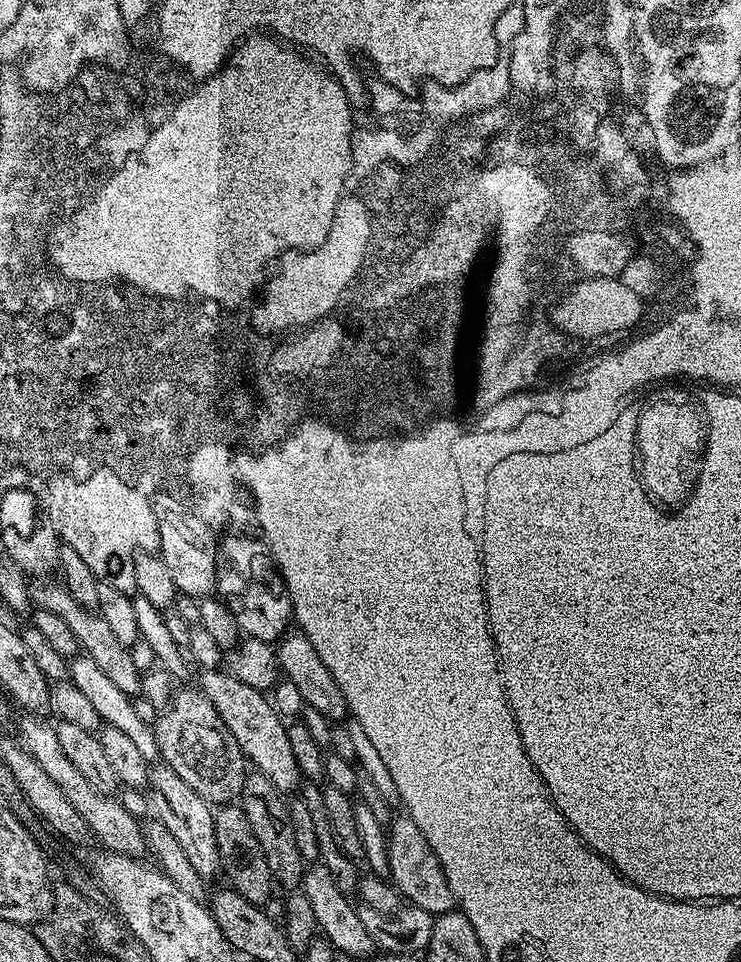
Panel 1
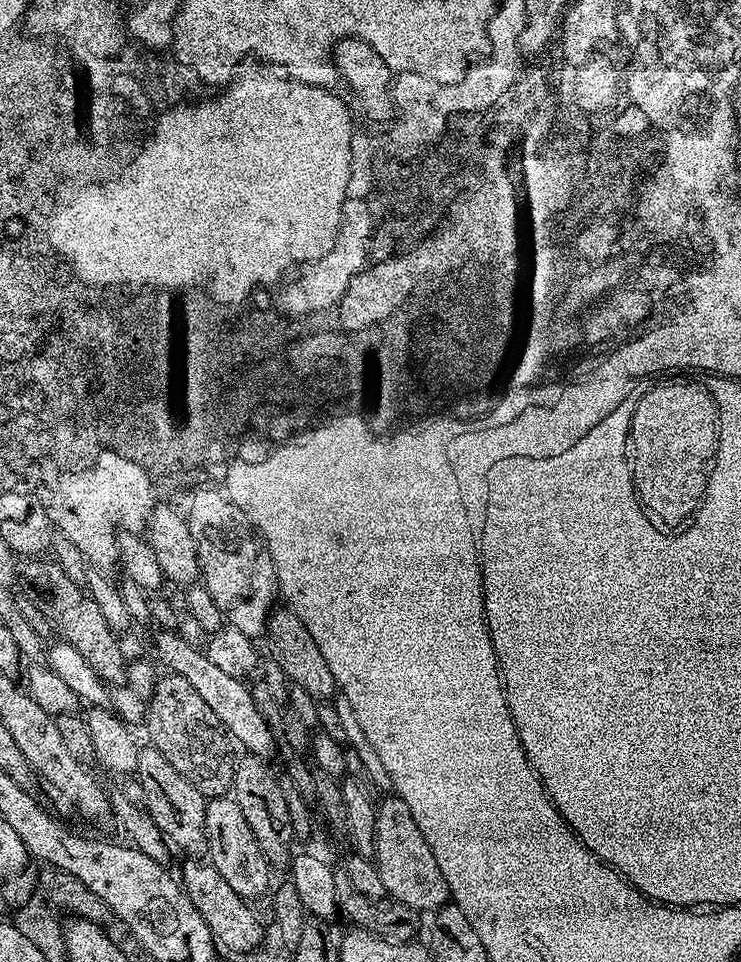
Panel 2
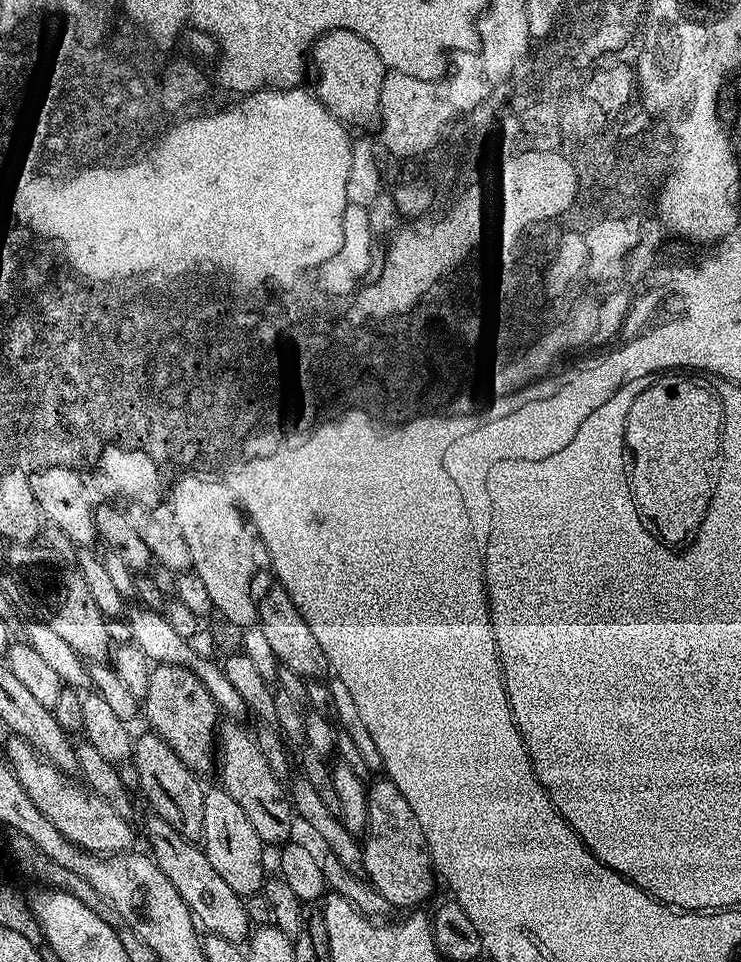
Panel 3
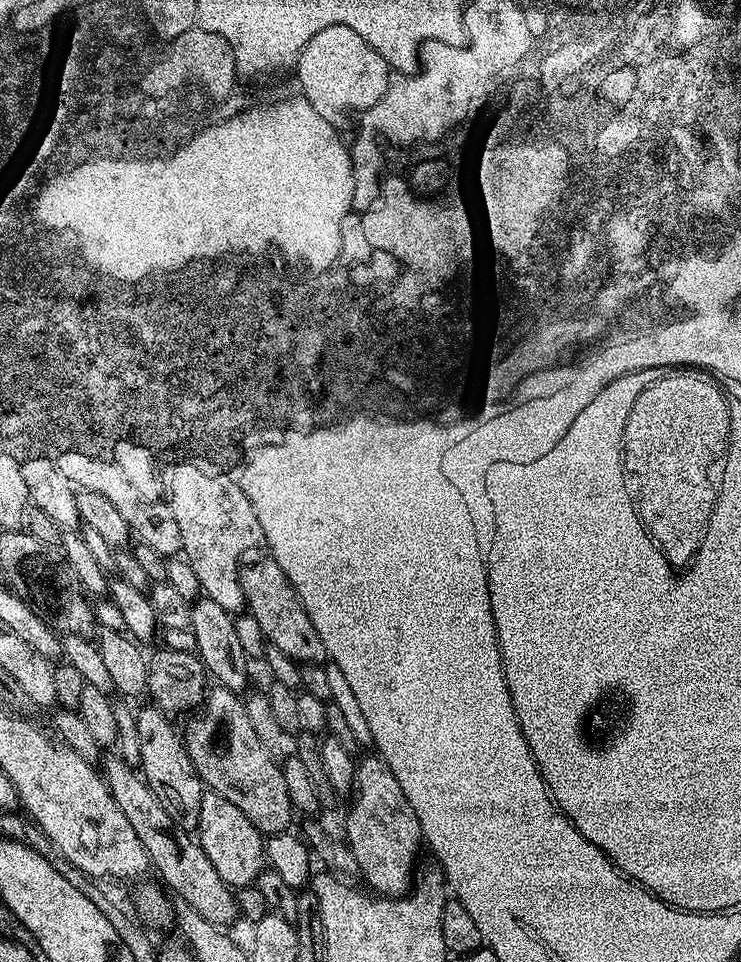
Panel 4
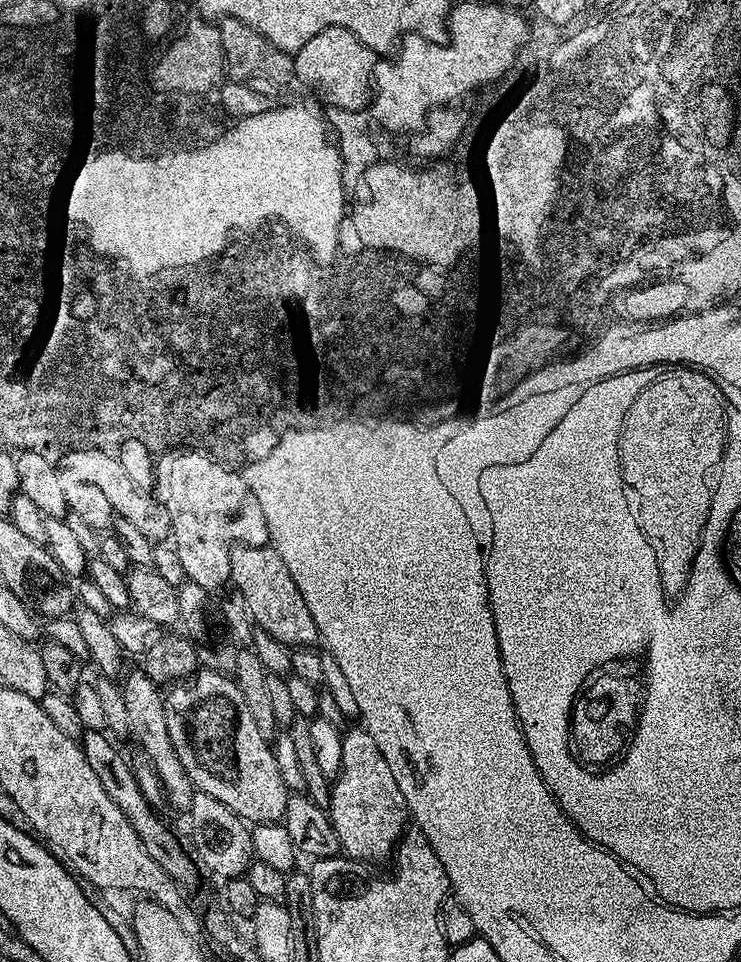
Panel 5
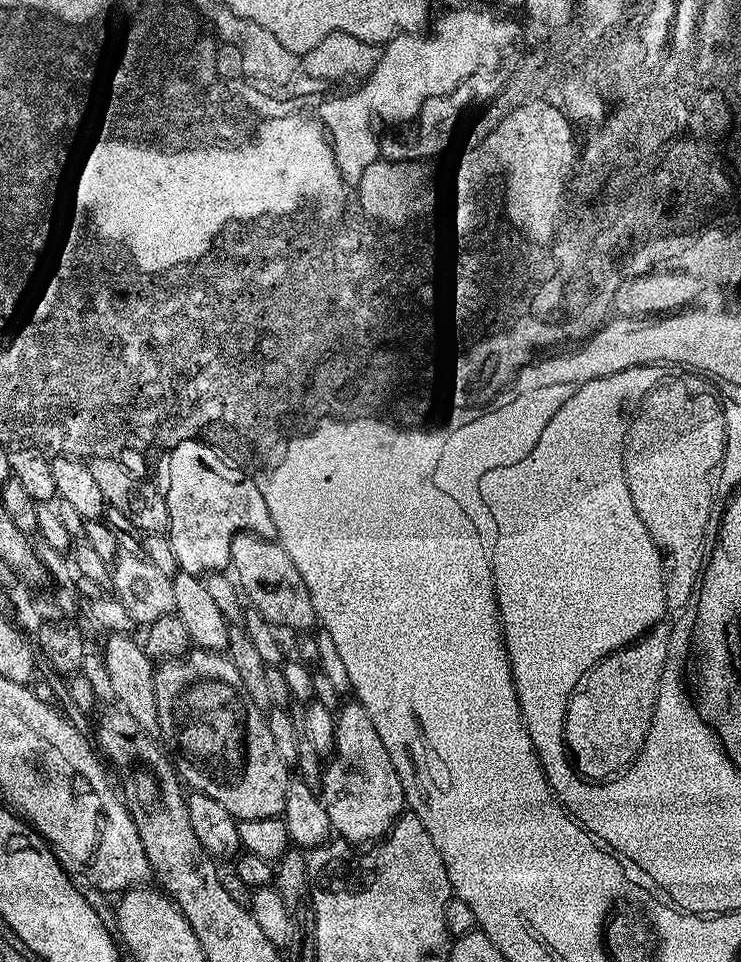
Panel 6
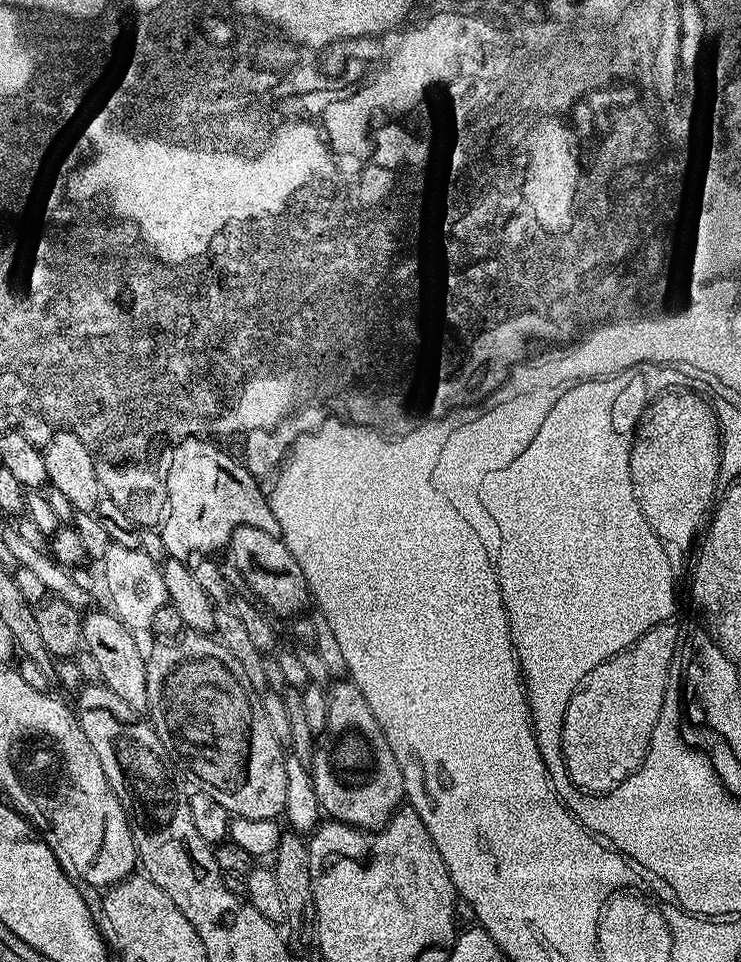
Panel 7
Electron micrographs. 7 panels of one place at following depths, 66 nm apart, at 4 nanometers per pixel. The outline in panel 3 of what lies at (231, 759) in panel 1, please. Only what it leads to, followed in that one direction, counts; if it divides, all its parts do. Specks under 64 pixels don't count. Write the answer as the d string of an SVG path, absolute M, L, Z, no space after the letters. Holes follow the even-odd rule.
M159 664L152 669L147 693L142 697L142 712L150 722L149 727L163 738L167 745L181 758L188 769L199 776L206 776L216 764L216 731L220 712L206 687L189 668L180 665Z

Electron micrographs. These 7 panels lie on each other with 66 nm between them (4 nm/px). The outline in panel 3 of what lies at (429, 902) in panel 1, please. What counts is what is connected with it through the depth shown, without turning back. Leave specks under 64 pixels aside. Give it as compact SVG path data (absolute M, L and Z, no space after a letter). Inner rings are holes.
M376 779L380 780L367 785L368 821L362 833L363 875L393 909L416 910L423 900L431 898L438 885L432 856L426 846L426 834L422 834L422 826L418 826L418 818L414 818L410 802L402 798L402 790L398 790L390 779Z

